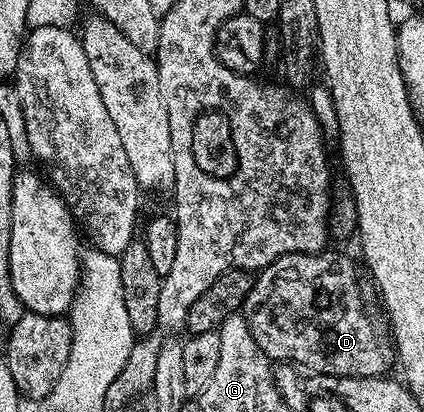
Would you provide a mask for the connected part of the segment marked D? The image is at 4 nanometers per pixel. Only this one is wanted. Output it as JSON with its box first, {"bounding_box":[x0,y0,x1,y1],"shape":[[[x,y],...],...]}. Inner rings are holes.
{"bounding_box":[242,253,390,377],"shape":[[[287,253],[259,270],[242,310],[254,335],[254,343],[262,347],[276,363],[295,363],[326,377],[379,377],[385,372],[390,345],[380,338],[370,314],[364,310],[356,265],[340,253]]]}

